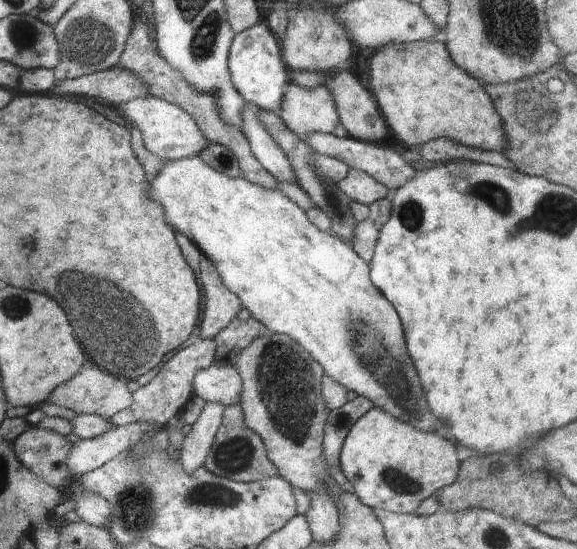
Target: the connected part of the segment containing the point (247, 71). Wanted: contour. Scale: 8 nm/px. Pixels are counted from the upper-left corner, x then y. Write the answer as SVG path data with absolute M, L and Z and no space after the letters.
M264 21L255 22L247 29L235 34L228 53L228 68L234 88L249 104L262 110L278 113L286 85L287 69L282 59L279 38Z

